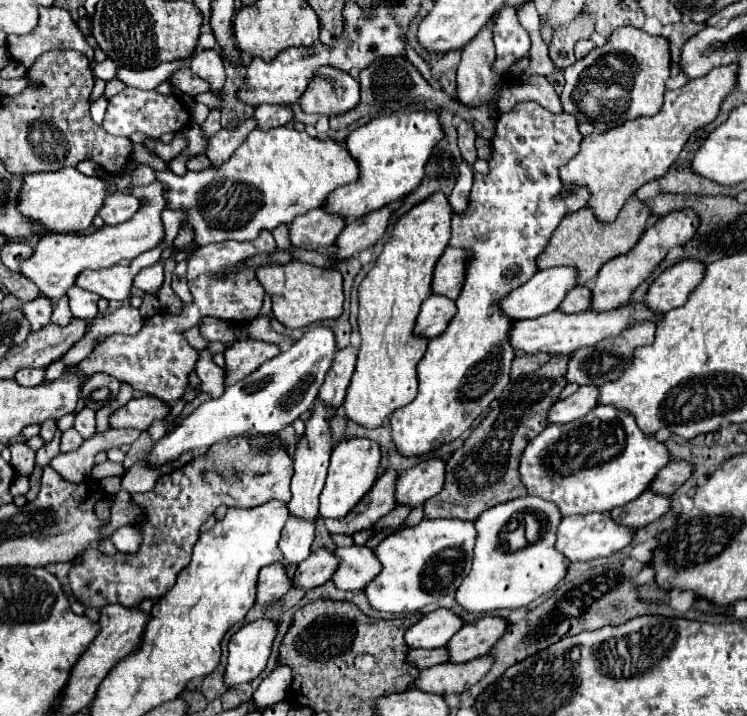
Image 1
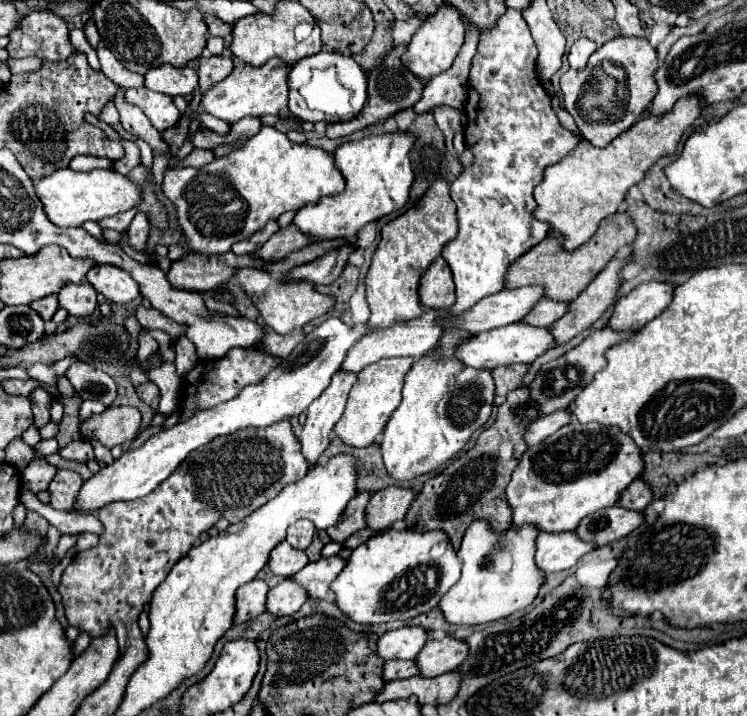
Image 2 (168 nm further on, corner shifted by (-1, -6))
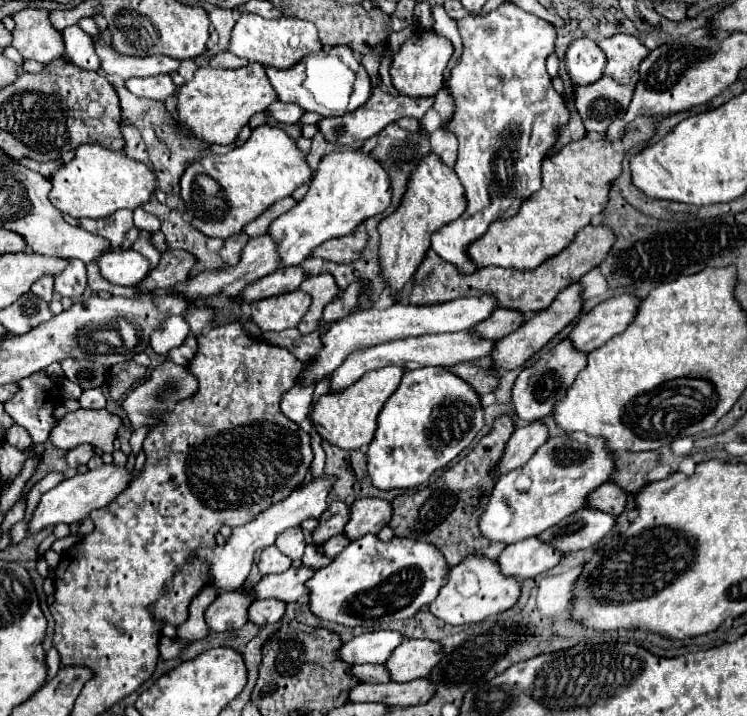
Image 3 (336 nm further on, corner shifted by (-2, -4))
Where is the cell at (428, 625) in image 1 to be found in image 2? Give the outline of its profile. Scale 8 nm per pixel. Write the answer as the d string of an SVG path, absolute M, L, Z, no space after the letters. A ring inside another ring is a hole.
M404 626L398 630L384 632L378 642L374 654L382 660L414 660L422 646L426 644L426 630L420 626Z

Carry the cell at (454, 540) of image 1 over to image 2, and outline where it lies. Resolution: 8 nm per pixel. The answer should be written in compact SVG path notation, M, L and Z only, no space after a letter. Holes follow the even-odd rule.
M388 530L360 544L330 590L334 604L358 624L410 620L438 606L440 598L460 580L460 558L444 532Z

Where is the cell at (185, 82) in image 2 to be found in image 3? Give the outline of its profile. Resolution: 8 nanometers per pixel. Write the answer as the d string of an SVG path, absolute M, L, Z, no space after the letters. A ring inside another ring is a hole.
M101 32L99 40L93 40L97 56L101 60L101 70L109 76L119 76L123 80L129 78L149 78L159 74L179 72L179 62L167 56L151 56L151 58L127 58L117 56L111 46L111 34Z

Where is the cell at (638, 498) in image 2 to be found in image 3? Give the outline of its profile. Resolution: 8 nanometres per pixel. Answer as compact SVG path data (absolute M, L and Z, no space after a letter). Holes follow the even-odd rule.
M607 482L603 486L599 486L599 490L595 490L595 494L591 494L591 506L589 508L599 508L599 510L607 510L609 514L619 516L627 506L627 492L623 488L619 488L615 482Z

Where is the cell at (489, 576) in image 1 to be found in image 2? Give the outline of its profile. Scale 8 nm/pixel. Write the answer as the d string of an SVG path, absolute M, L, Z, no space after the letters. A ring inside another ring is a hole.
M474 520L464 534L458 558L462 560L462 578L440 600L440 610L450 624L486 624L510 616L516 610L530 606L544 582L544 572L534 564L534 540L538 530L532 526L510 528L504 534L490 530L486 520Z

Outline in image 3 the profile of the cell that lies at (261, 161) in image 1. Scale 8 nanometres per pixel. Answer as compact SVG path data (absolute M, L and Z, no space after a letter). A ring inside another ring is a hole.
M263 124L251 132L251 138L245 144L233 148L231 152L203 156L201 160L189 164L181 176L181 198L185 200L185 210L191 218L191 224L199 232L203 232L205 236L225 240L231 238L233 234L239 234L245 224L253 222L277 200L291 196L293 190L297 190L301 184L309 184L311 180L313 168L307 162L307 154L297 148L295 140L291 140L281 128Z

